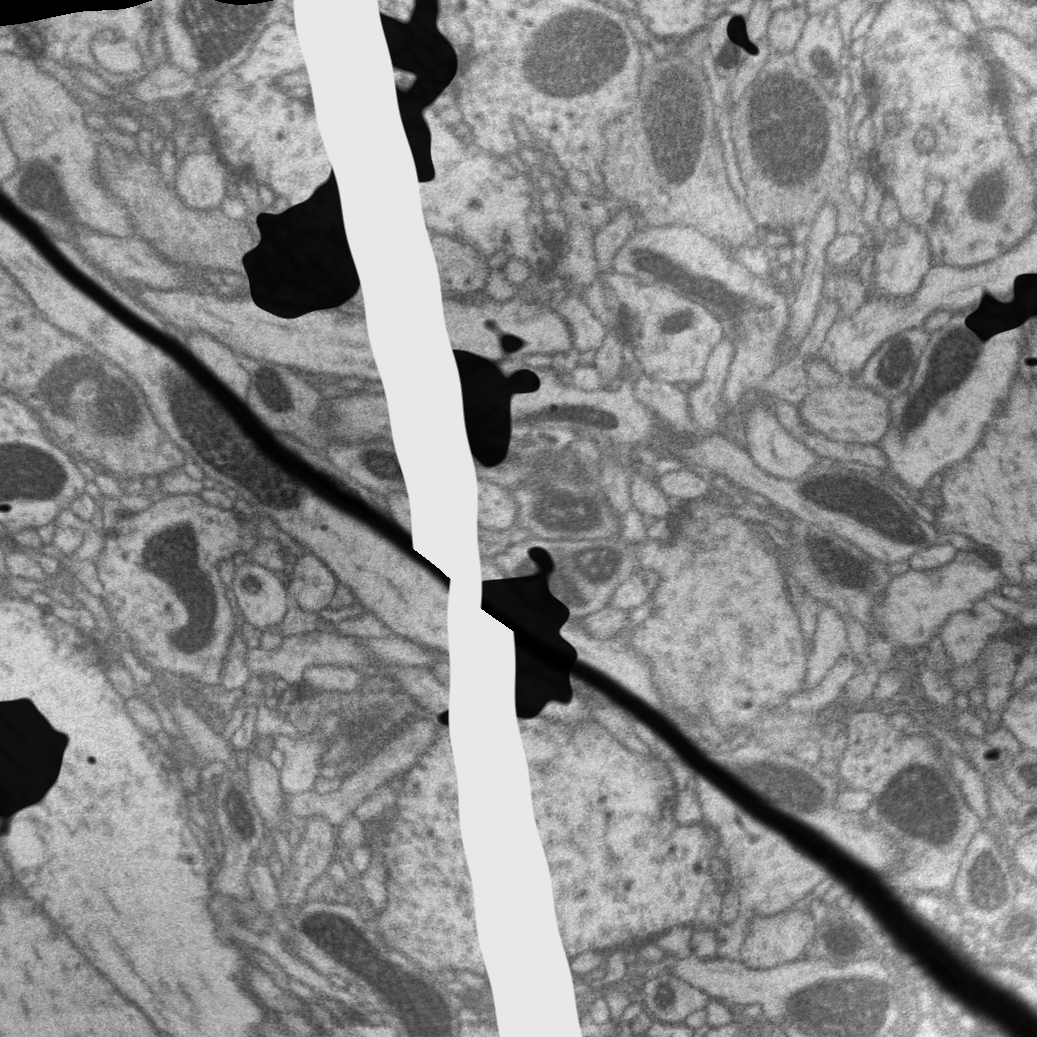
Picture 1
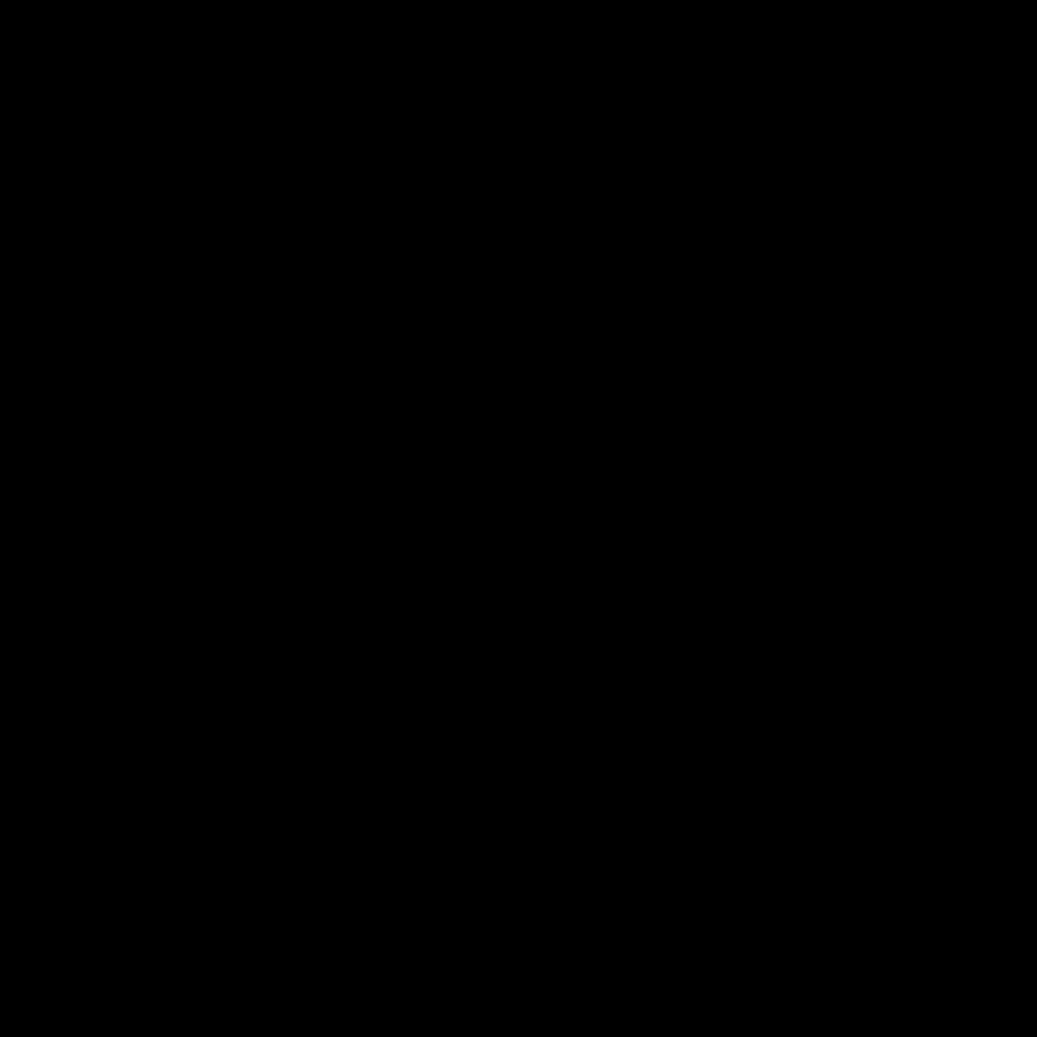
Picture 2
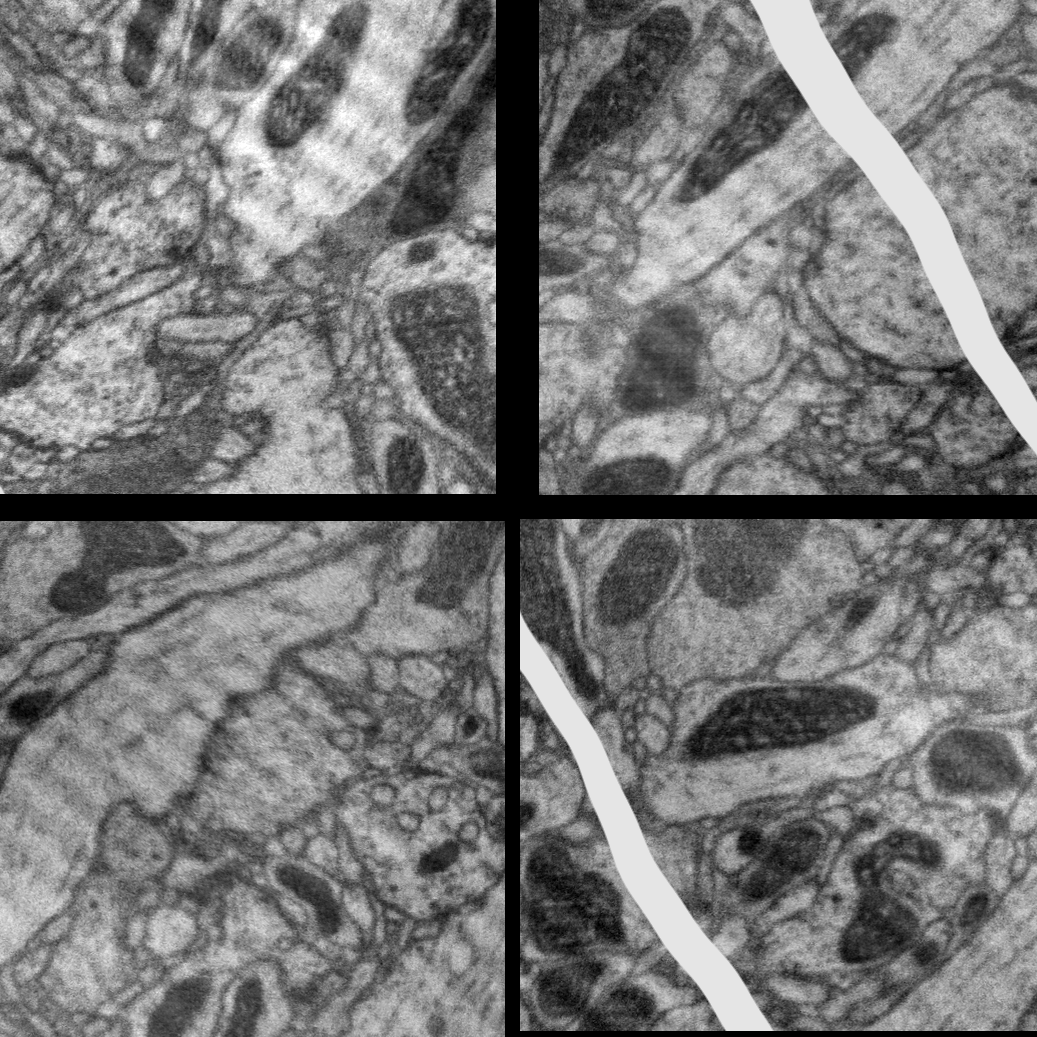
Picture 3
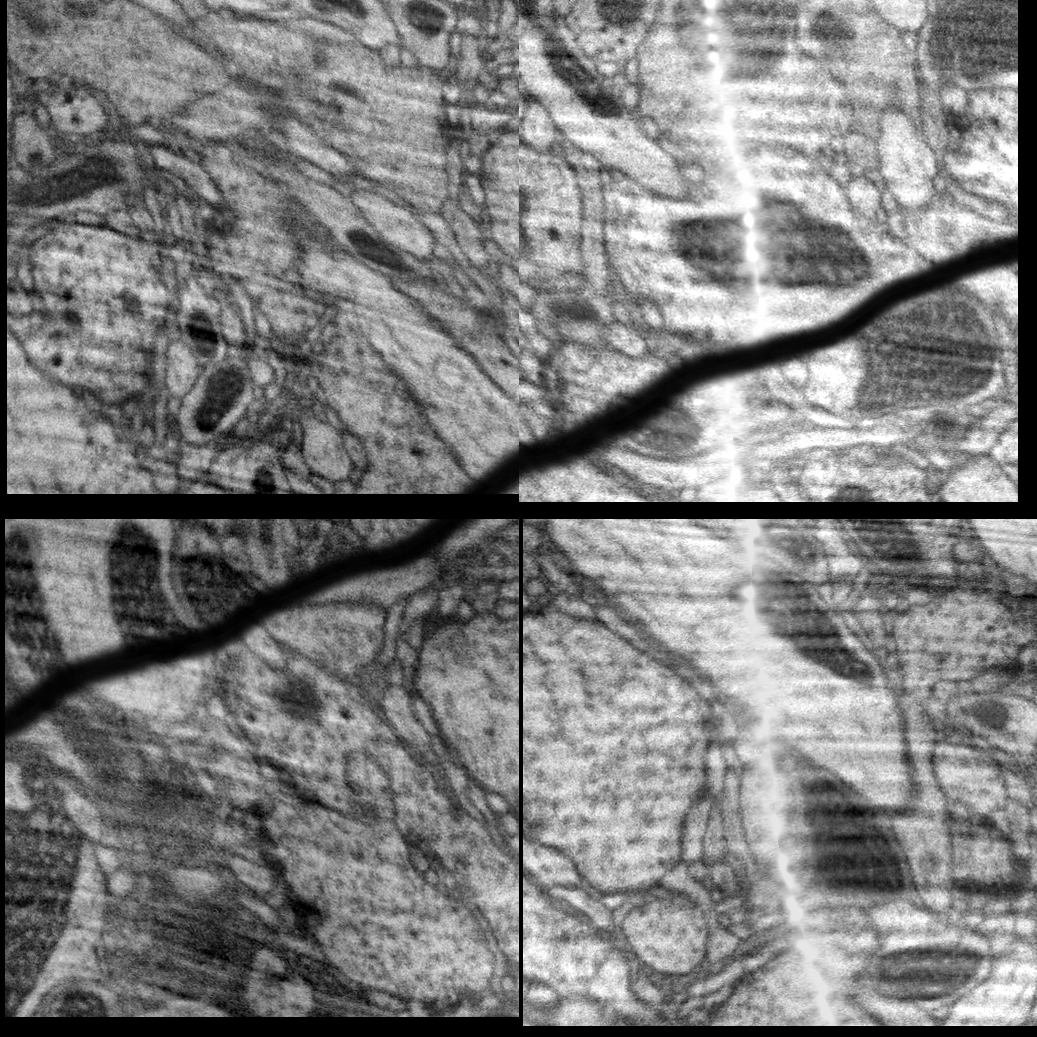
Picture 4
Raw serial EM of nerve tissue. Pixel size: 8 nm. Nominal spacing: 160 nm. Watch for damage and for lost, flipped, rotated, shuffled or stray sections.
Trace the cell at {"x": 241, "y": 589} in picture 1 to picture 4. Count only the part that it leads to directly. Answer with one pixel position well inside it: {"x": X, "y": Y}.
{"x": 323, "y": 448}

